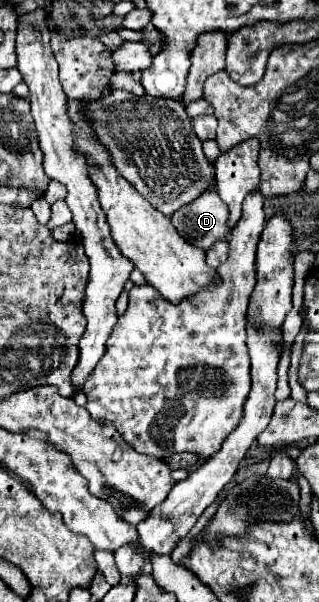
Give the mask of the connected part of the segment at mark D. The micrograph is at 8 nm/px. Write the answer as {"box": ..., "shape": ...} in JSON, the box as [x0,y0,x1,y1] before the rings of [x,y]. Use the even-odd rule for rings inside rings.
{"box":[171,192,231,250],"shape":[[[217,192],[203,194],[201,198],[191,202],[189,206],[179,208],[171,216],[171,222],[177,228],[177,232],[187,242],[203,250],[217,244],[219,240],[229,240],[231,228],[227,220],[229,210]]]}

